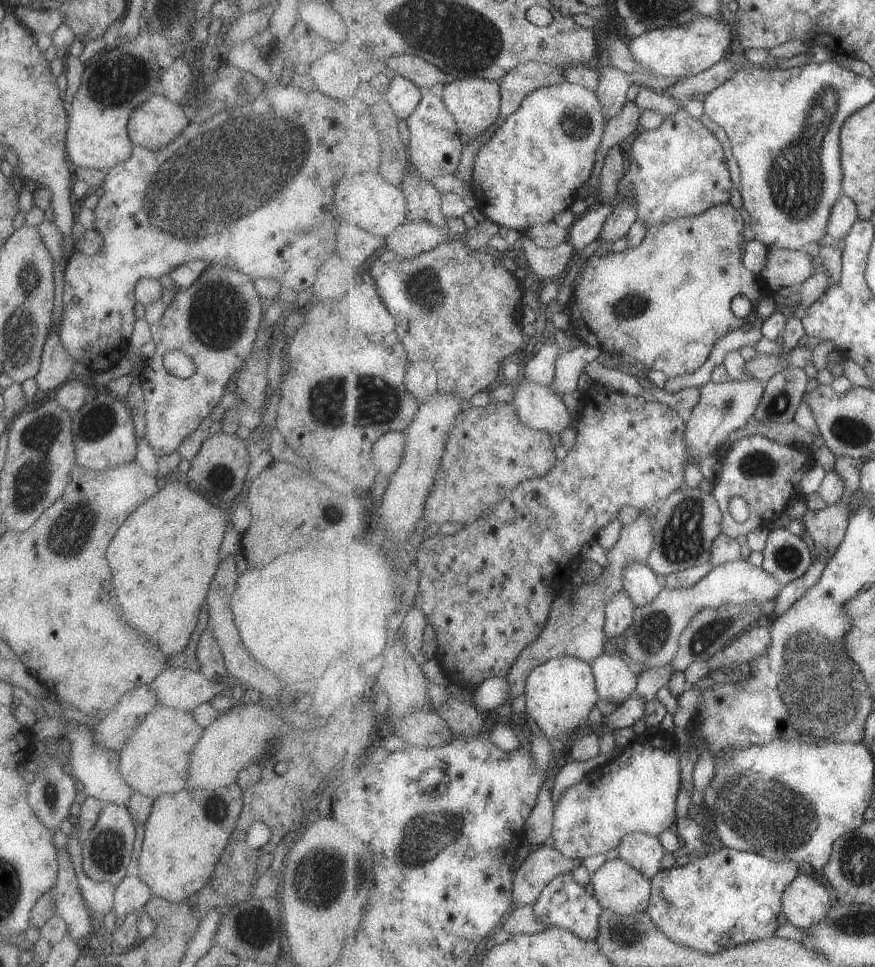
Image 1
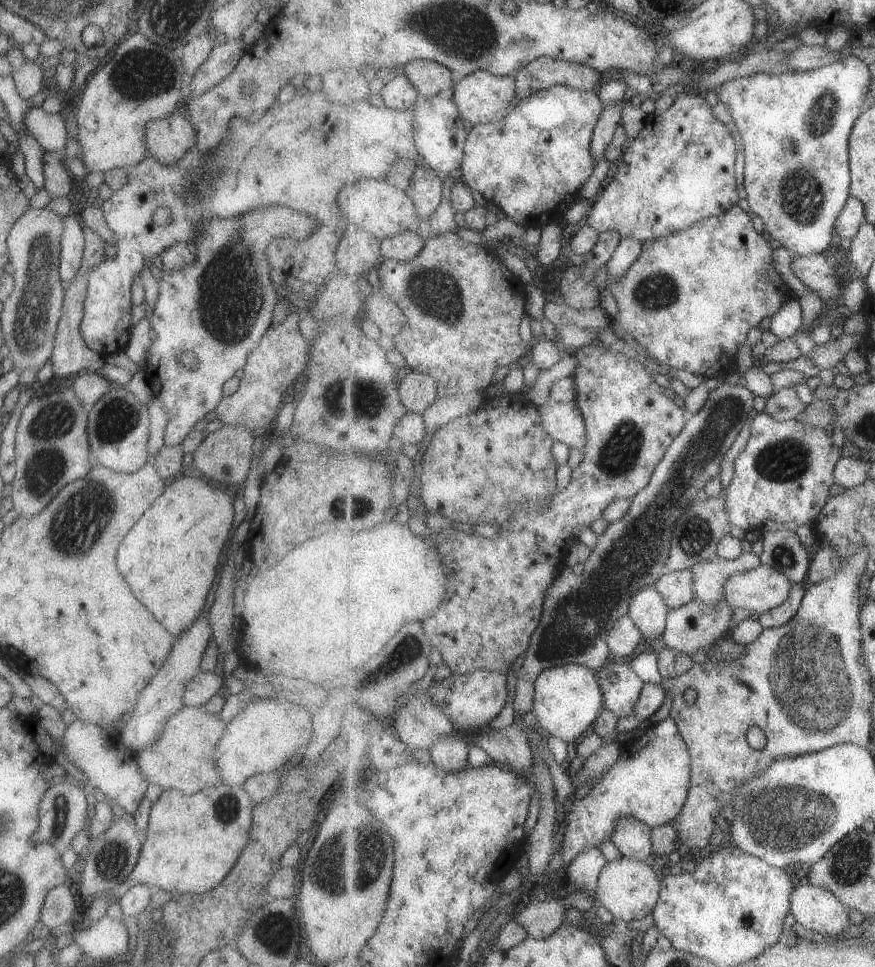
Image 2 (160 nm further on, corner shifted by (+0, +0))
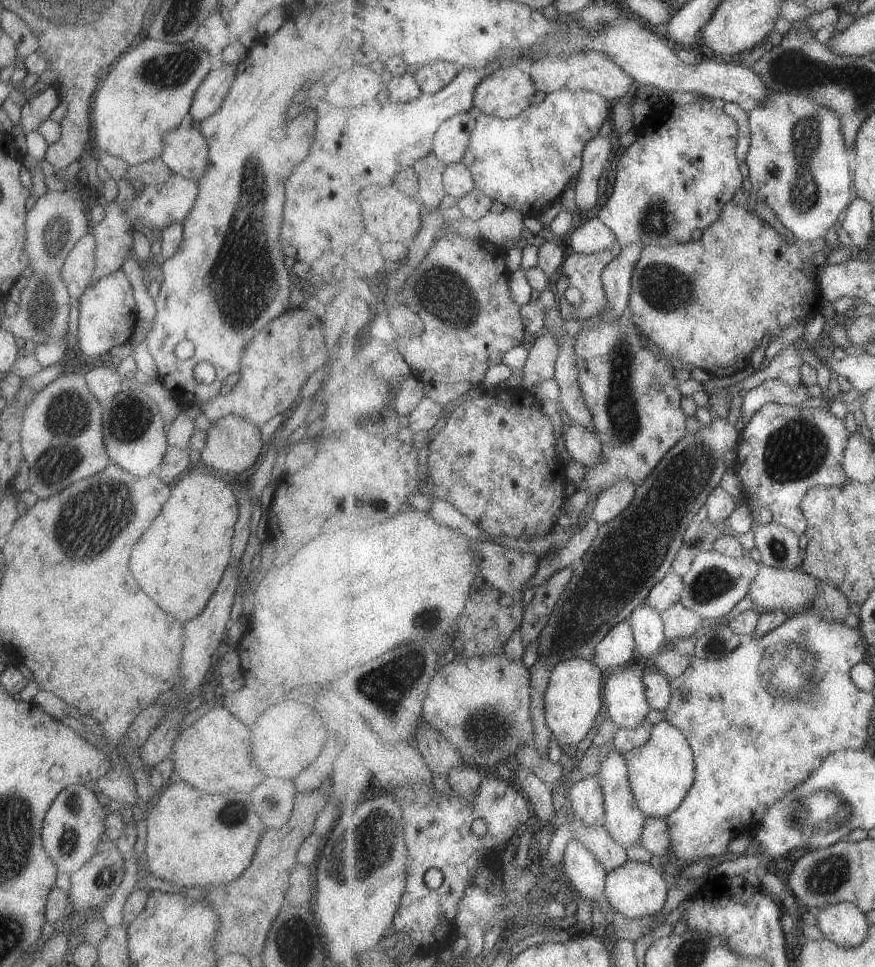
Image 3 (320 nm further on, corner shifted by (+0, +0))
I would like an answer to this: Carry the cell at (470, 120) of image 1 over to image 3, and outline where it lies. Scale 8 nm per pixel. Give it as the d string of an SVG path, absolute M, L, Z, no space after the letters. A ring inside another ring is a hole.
M513 66L485 76L485 80L477 84L473 98L481 114L514 119L529 108L535 92L537 86L531 74Z

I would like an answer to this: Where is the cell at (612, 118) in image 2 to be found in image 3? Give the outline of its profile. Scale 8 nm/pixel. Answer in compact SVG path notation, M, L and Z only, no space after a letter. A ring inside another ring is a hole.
M597 135L585 144L583 150L583 168L575 186L575 201L578 210L591 212L599 200L599 180L604 175L611 150L617 145L615 135L607 137Z

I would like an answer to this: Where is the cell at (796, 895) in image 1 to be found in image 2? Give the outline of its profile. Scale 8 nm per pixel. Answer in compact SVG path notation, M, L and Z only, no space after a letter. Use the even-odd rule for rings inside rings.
M807 883L793 890L790 913L808 933L813 931L821 935L833 936L833 938L835 936L843 938L841 932L845 931L845 926L849 923L849 911L850 908L843 901L825 888Z

